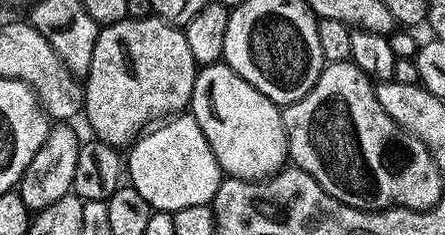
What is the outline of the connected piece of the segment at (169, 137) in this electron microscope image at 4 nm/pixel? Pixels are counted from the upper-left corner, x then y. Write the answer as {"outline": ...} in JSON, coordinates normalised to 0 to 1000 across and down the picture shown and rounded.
{"outline":[[[425,477],[400,481],[342,545],[328,549],[288,626],[285,651],[290,651],[290,689],[285,672],[288,770],[308,804],[312,834],[321,834],[321,851],[330,851],[330,868],[346,894],[387,902],[402,885],[429,885],[438,868],[476,864],[501,753],[497,702],[488,694],[474,647],[474,613],[465,613],[465,579],[456,579],[447,528]]]}

